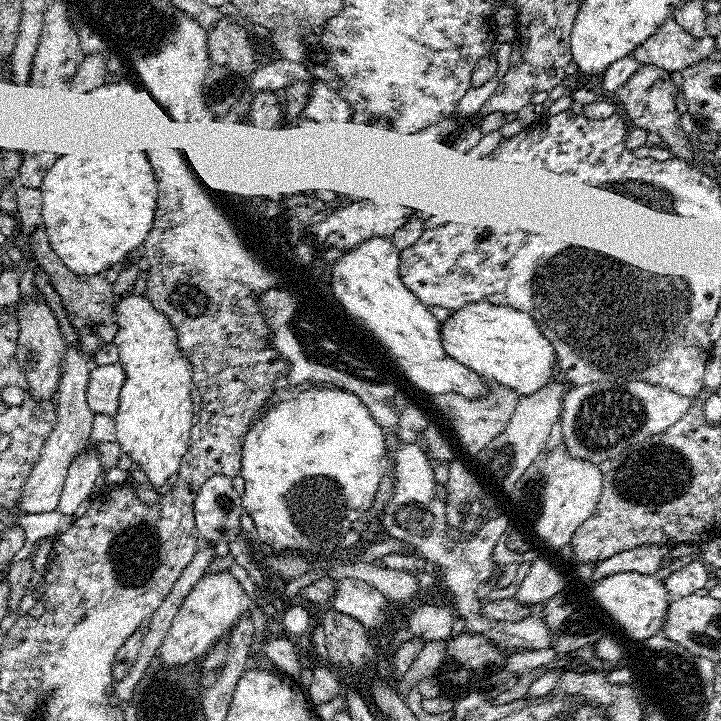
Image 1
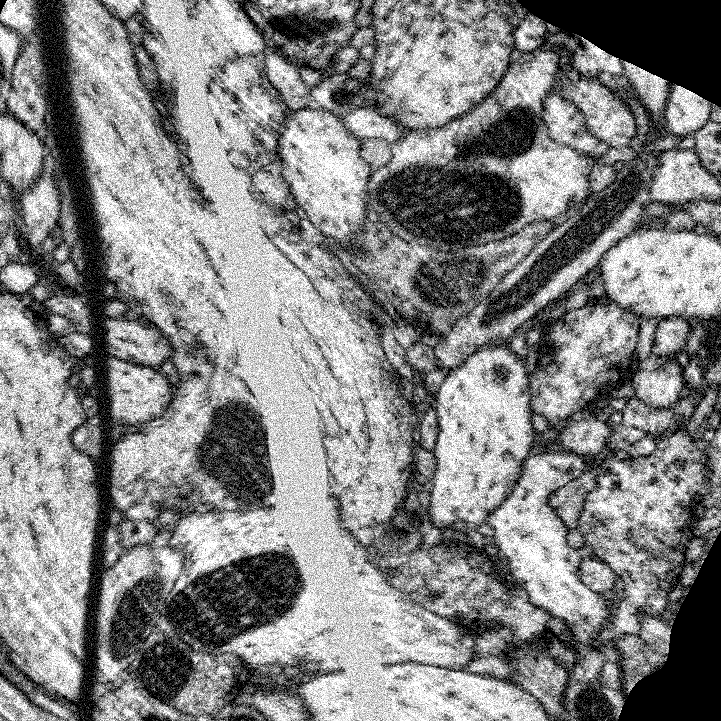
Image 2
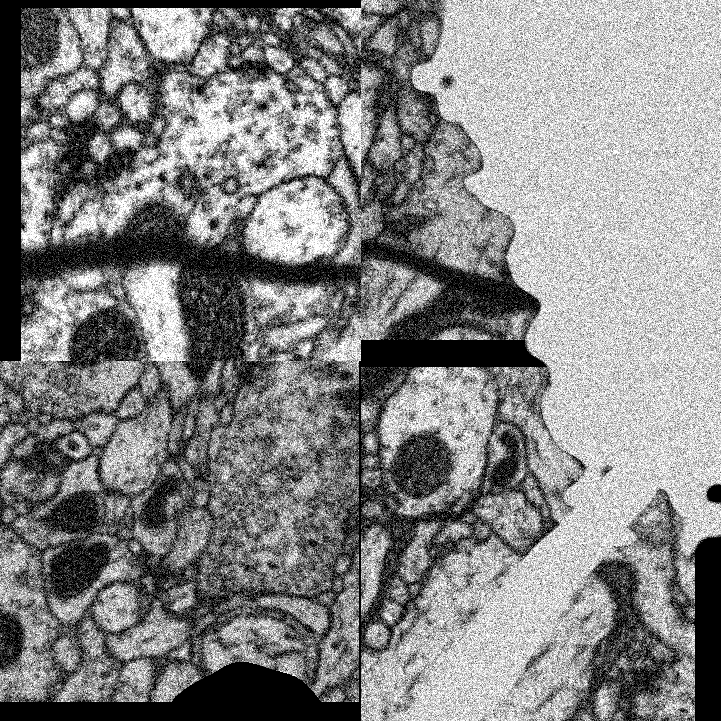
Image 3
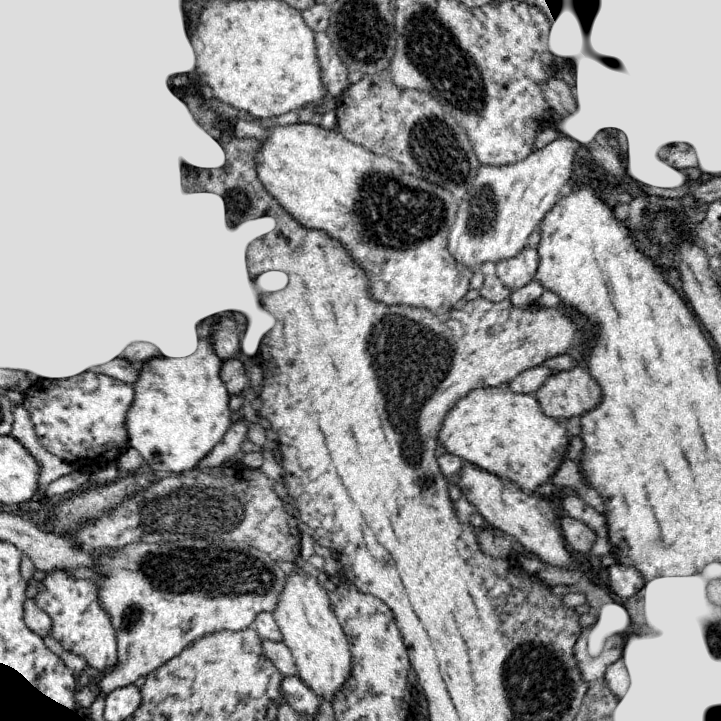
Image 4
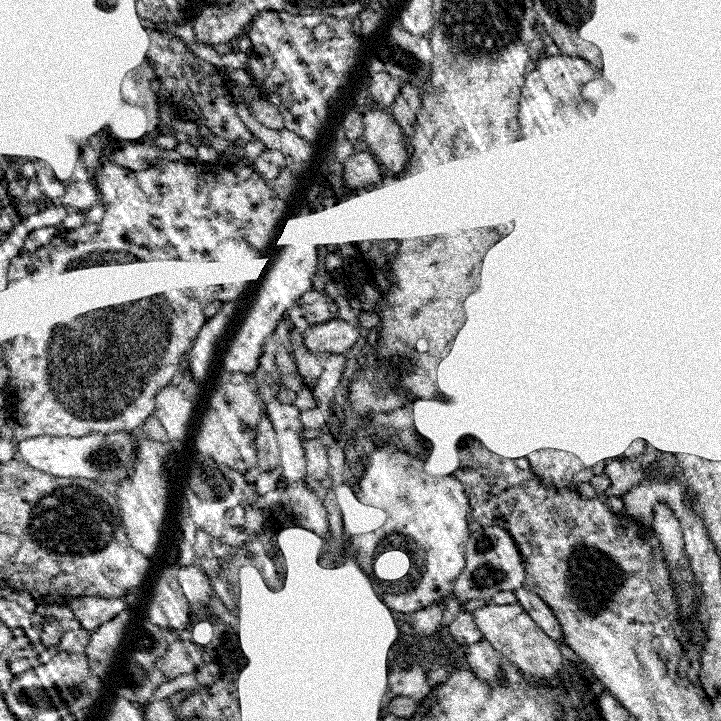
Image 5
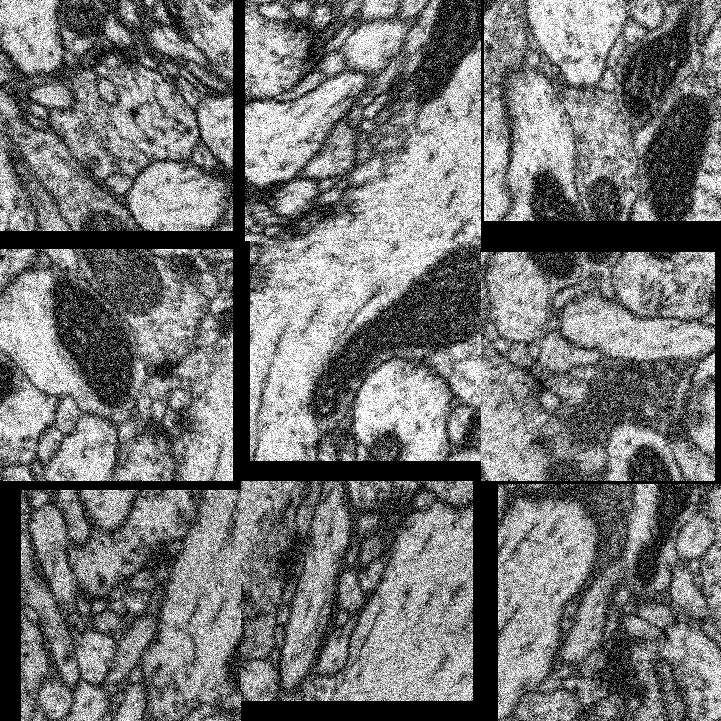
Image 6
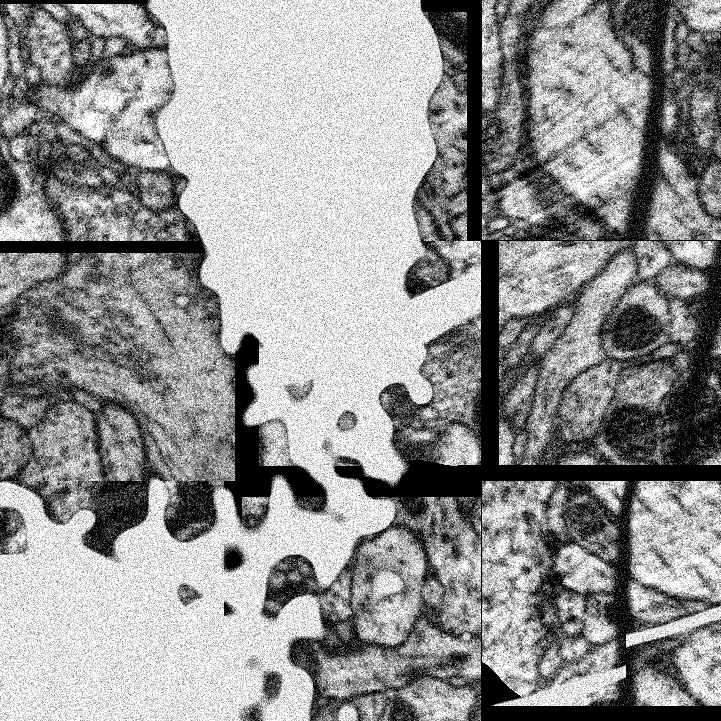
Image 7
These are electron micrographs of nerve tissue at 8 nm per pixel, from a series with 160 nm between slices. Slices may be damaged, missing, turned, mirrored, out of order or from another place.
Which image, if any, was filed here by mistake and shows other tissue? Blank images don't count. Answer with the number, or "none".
none

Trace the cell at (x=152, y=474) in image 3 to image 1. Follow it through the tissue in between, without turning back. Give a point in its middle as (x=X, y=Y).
(x=625, y=605)

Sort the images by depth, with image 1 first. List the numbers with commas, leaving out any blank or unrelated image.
1, 5, 3, 6, 4, 2, 7

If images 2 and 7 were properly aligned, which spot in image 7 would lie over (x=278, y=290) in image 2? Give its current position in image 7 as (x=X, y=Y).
(x=202, y=406)

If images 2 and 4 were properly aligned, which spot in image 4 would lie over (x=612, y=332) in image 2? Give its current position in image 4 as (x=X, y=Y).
(x=47, y=429)

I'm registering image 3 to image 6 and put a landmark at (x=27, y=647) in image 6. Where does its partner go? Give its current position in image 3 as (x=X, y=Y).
(x=44, y=591)

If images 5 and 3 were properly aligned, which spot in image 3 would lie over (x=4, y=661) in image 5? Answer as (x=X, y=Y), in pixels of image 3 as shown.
(x=12, y=489)

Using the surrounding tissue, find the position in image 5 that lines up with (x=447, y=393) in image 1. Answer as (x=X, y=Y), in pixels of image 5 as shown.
(x=231, y=385)

